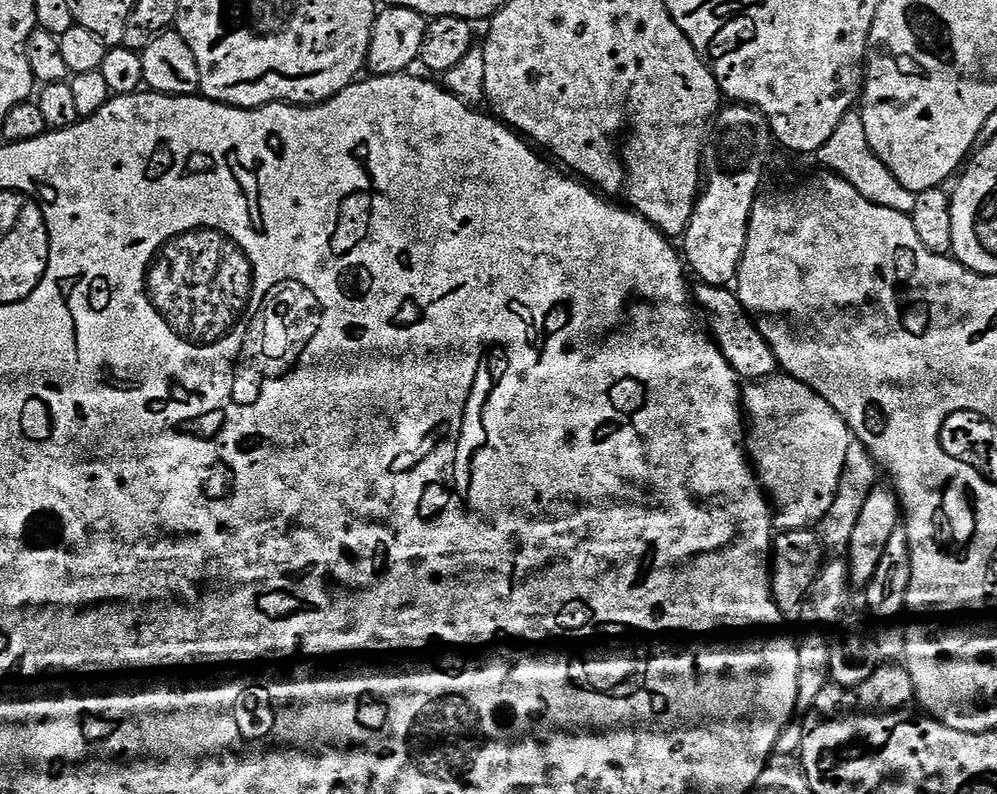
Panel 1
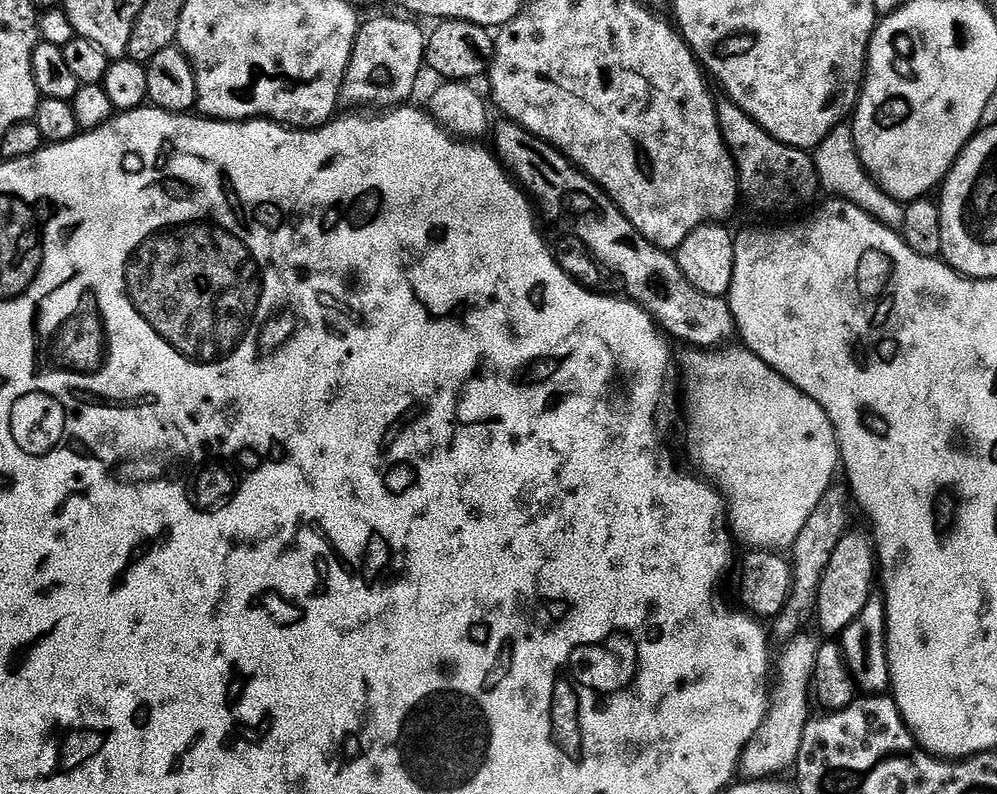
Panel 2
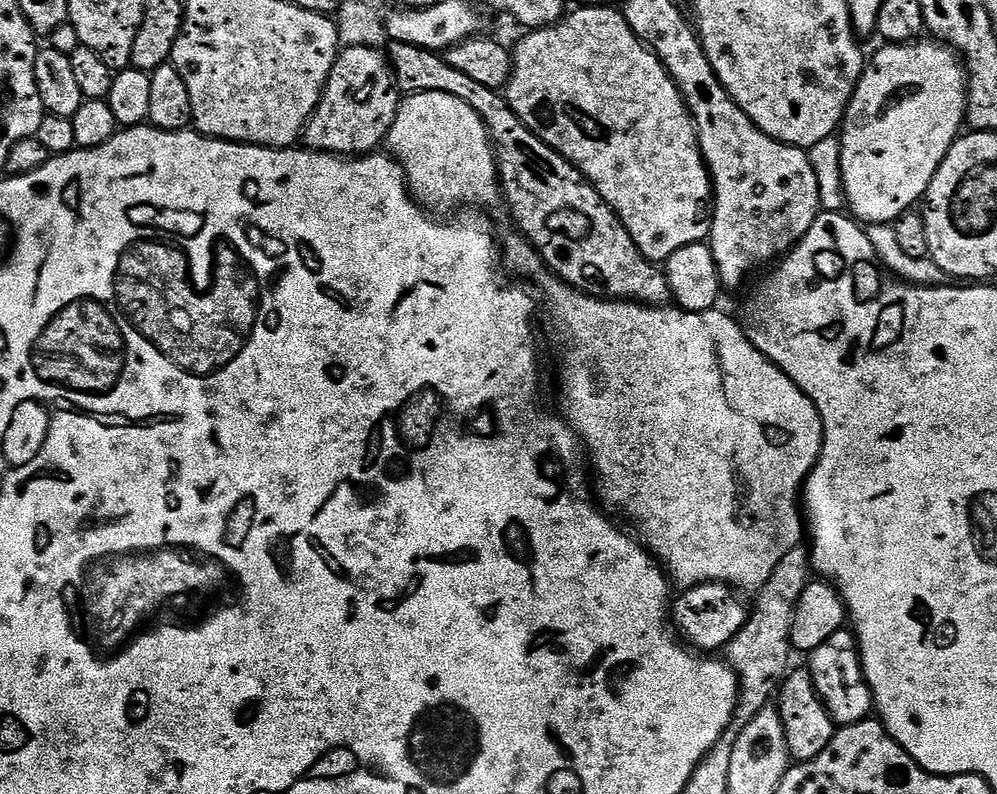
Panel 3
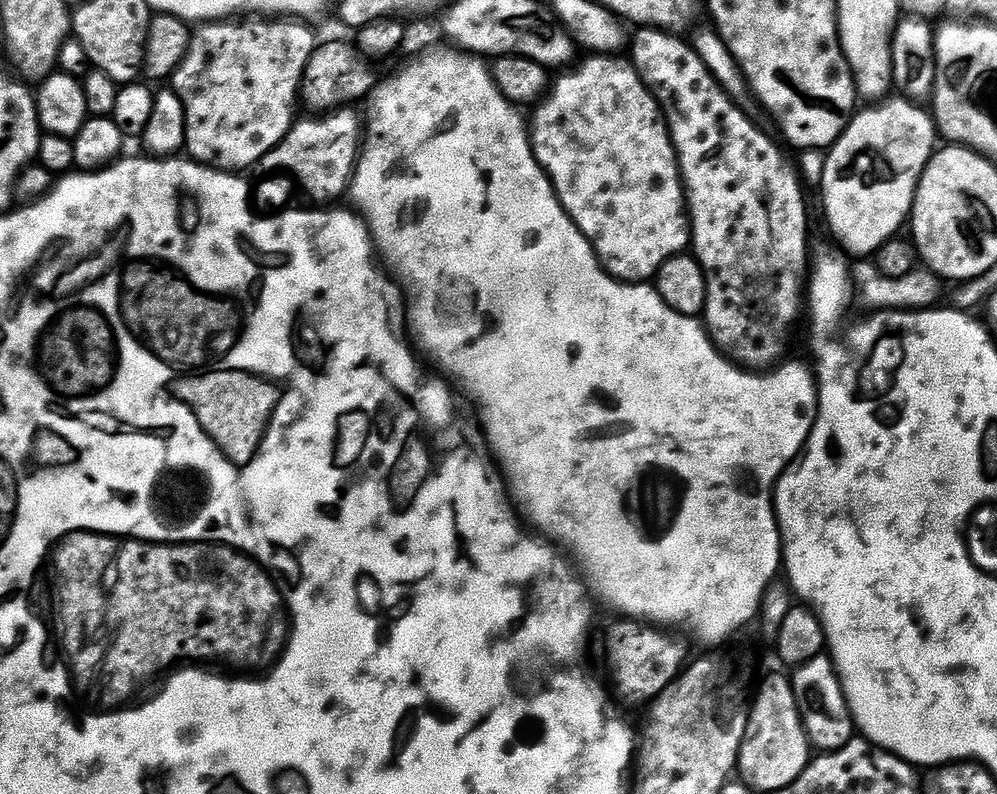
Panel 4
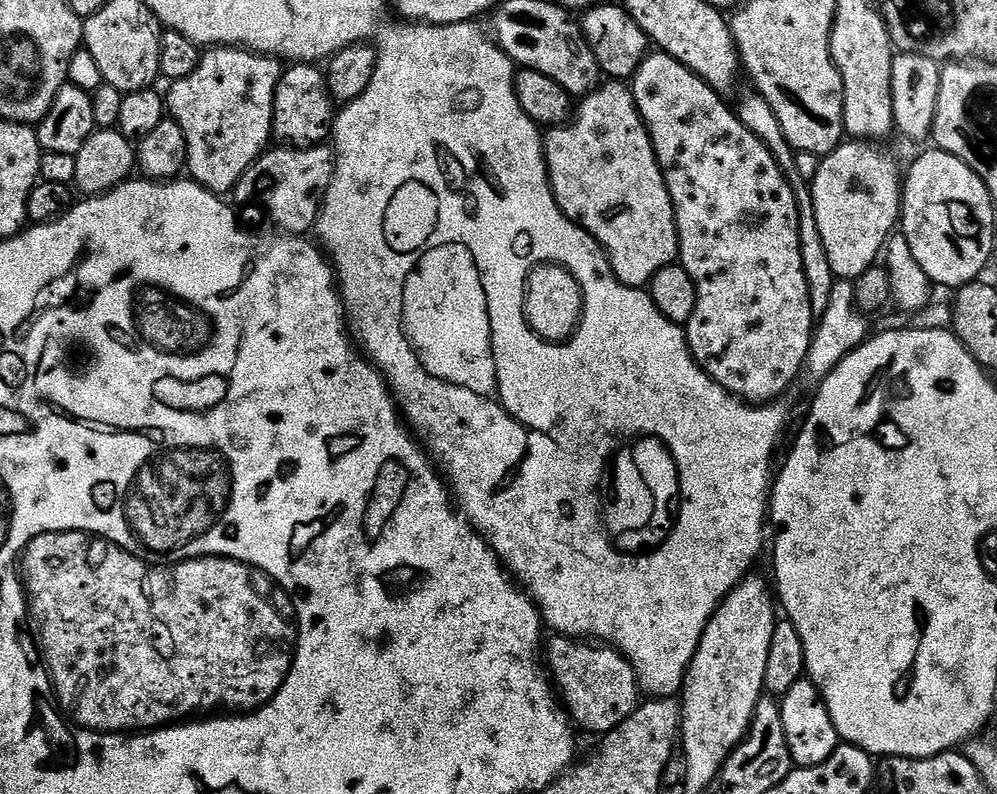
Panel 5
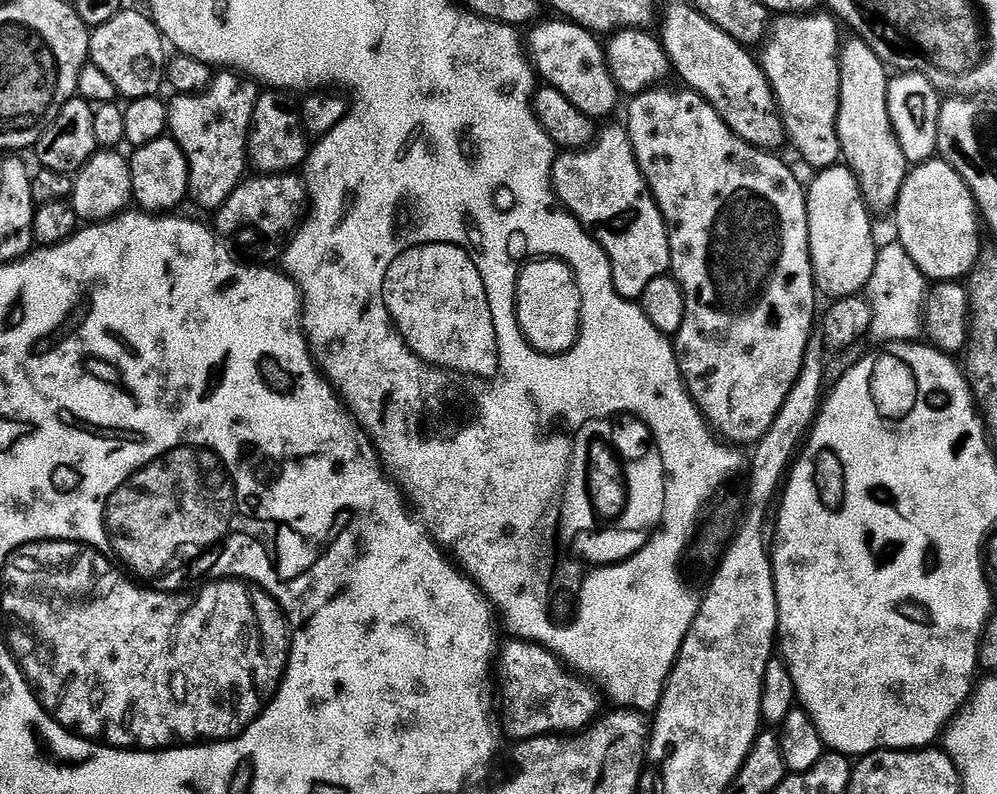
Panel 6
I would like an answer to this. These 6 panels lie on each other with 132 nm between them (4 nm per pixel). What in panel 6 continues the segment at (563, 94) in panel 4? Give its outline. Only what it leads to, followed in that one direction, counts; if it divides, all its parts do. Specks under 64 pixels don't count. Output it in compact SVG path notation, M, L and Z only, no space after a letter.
M612 124L609 128L601 127L598 132L598 139L591 146L579 150L564 150L556 157L555 164L552 165L552 187L556 190L556 199L567 211L571 212L589 232L592 237L602 246L602 250L608 256L608 261L612 267L612 281L616 287L616 293L624 300L633 302L639 301L640 295L654 282L654 278L669 275L672 266L672 251L670 250L670 238L668 237L668 223L664 220L664 215L660 212L660 207L652 198L652 191L648 188L648 179L642 174L640 163L636 160L632 140L628 136L627 127Z

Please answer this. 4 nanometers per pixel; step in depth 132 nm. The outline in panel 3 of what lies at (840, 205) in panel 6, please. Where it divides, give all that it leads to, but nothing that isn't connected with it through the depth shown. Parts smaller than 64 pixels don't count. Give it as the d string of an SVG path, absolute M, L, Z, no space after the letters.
M924 39L907 44L885 43L873 56L871 53L844 114L840 136L844 198L847 207L852 207L851 215L868 226L892 224L903 212L925 199L938 166L966 124L968 73L959 55L947 44Z

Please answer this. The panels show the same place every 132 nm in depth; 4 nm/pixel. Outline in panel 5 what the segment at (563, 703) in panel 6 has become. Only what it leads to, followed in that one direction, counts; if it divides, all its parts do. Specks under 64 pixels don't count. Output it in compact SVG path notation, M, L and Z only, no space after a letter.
M559 634L551 638L553 640L546 644L546 664L552 667L551 679L577 725L580 723L588 732L607 734L636 712L642 700L642 689L632 663L621 652L580 638Z

